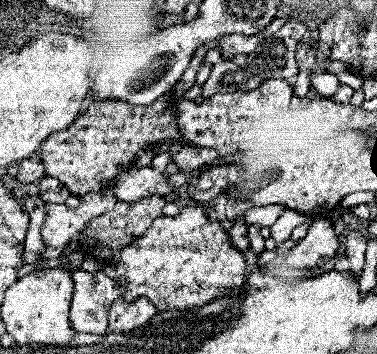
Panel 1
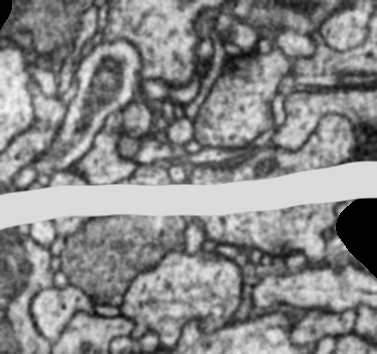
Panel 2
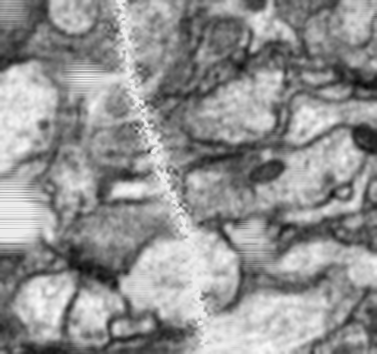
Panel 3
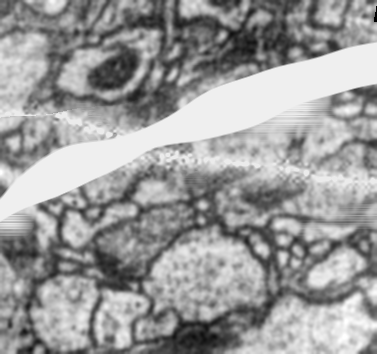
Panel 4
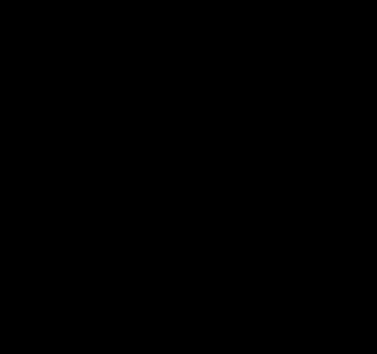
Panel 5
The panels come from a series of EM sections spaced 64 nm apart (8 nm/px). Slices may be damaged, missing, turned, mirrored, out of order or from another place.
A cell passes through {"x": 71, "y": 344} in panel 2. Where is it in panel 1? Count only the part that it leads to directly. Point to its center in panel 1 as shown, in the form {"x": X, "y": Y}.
{"x": 94, "y": 293}

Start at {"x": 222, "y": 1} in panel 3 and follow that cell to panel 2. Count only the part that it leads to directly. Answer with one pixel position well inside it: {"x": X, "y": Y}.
{"x": 295, "y": 46}

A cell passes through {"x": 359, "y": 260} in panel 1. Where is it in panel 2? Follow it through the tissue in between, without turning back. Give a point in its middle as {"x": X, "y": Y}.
{"x": 315, "y": 325}

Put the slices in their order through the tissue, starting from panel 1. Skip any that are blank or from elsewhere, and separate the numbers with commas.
1, 4, 3, 2

